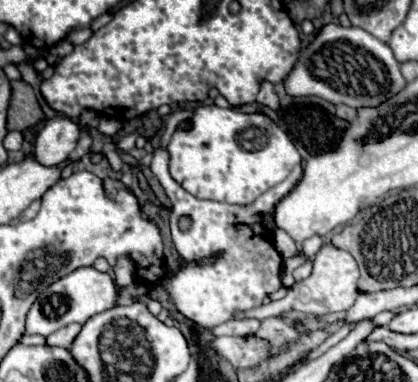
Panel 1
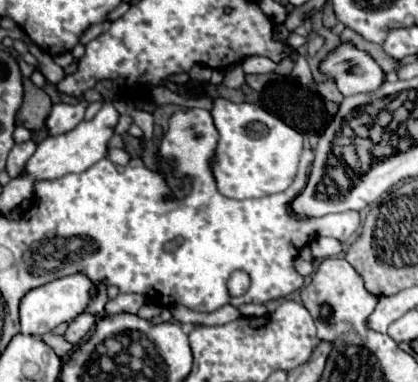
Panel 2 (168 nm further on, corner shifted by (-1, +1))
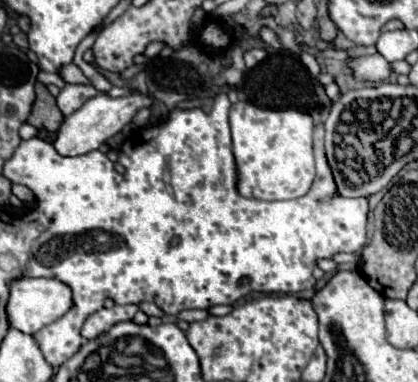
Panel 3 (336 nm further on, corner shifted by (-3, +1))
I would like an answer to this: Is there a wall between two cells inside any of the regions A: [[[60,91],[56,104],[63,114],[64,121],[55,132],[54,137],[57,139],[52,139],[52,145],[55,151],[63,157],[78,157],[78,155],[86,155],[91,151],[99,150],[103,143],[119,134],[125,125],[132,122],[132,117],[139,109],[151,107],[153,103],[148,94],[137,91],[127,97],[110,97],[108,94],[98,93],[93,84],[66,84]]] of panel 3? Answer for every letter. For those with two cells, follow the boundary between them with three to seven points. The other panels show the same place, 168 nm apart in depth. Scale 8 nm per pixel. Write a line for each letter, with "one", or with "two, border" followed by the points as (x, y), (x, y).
A: two, border (98, 93), (87, 99), (64, 118)

